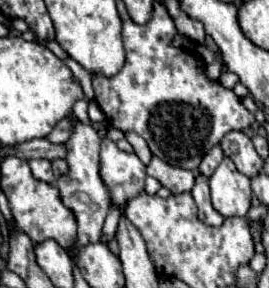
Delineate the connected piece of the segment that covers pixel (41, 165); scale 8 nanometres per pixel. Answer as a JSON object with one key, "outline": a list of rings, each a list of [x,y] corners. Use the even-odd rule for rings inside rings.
{"outline":[[[30,160],[28,162],[30,164],[30,168],[32,168],[32,174],[34,174],[34,178],[38,178],[38,180],[42,180],[42,182],[48,182],[48,184],[52,184],[54,182],[54,174],[52,174],[52,164],[50,164],[50,160]]]}

